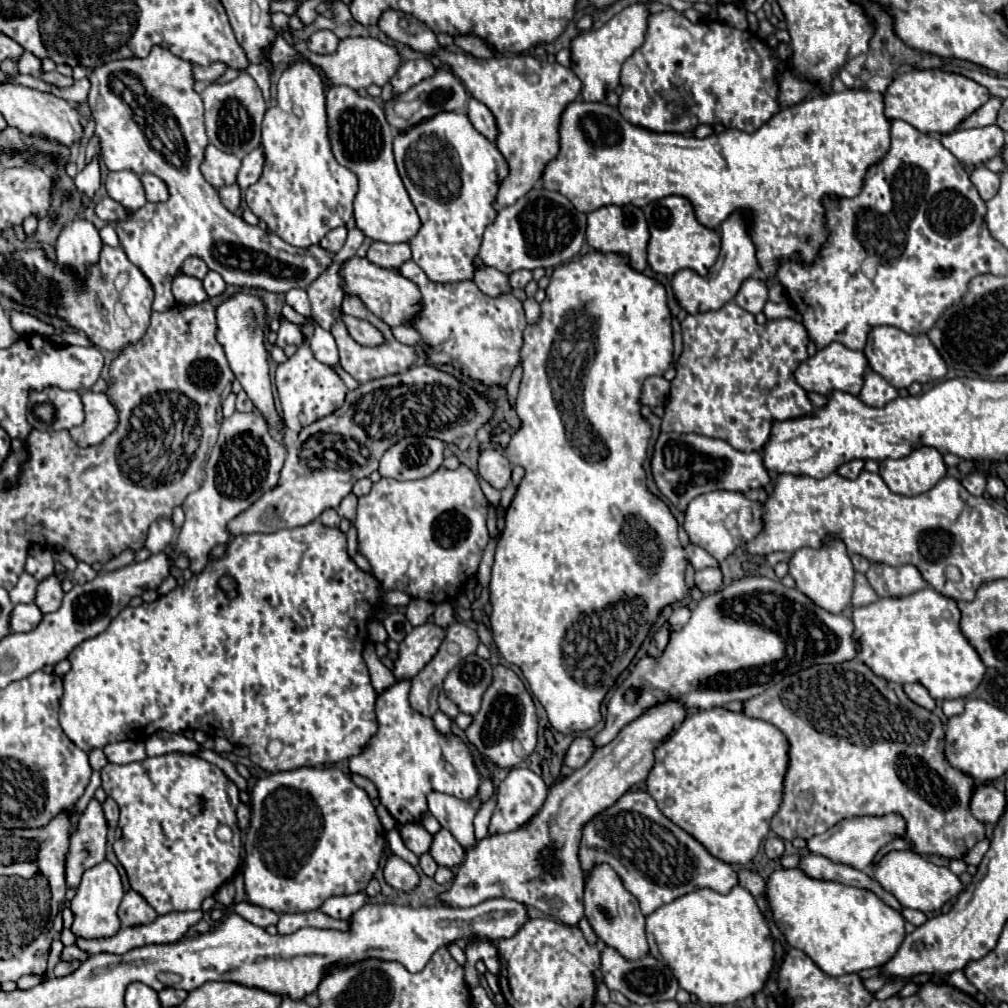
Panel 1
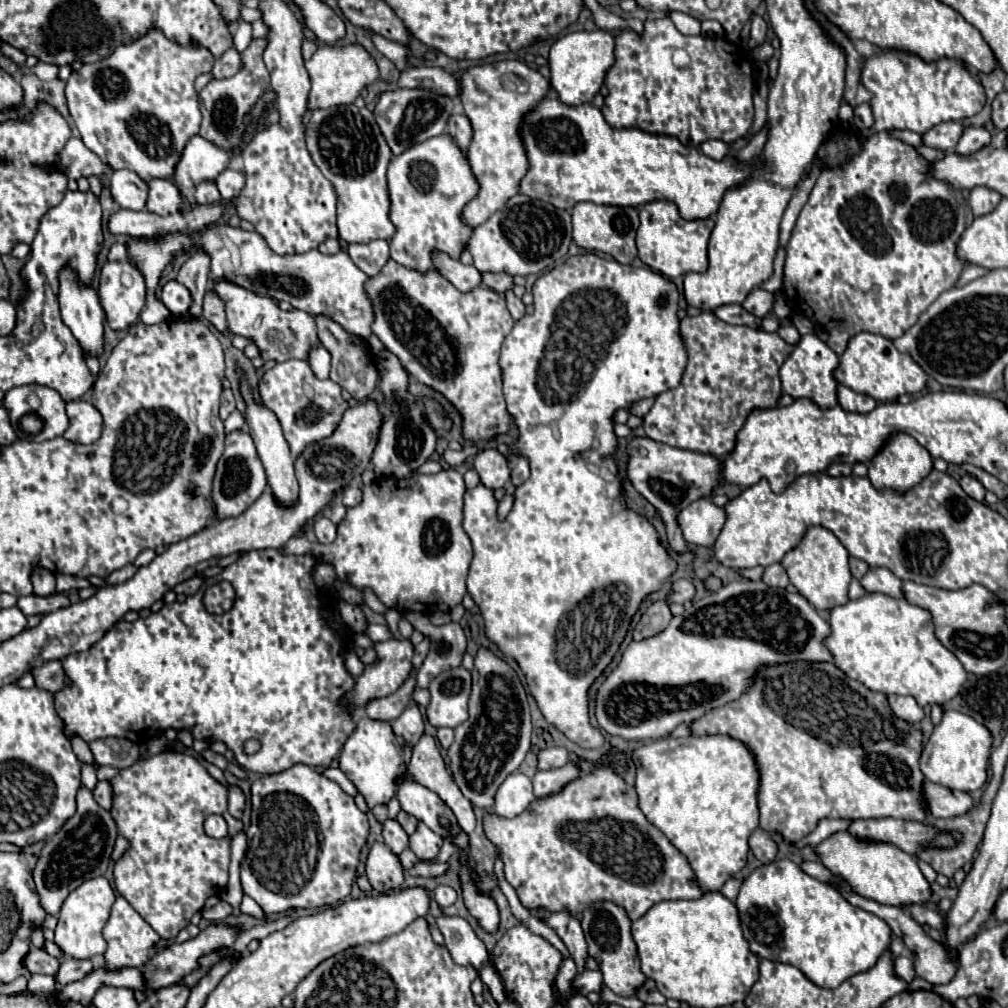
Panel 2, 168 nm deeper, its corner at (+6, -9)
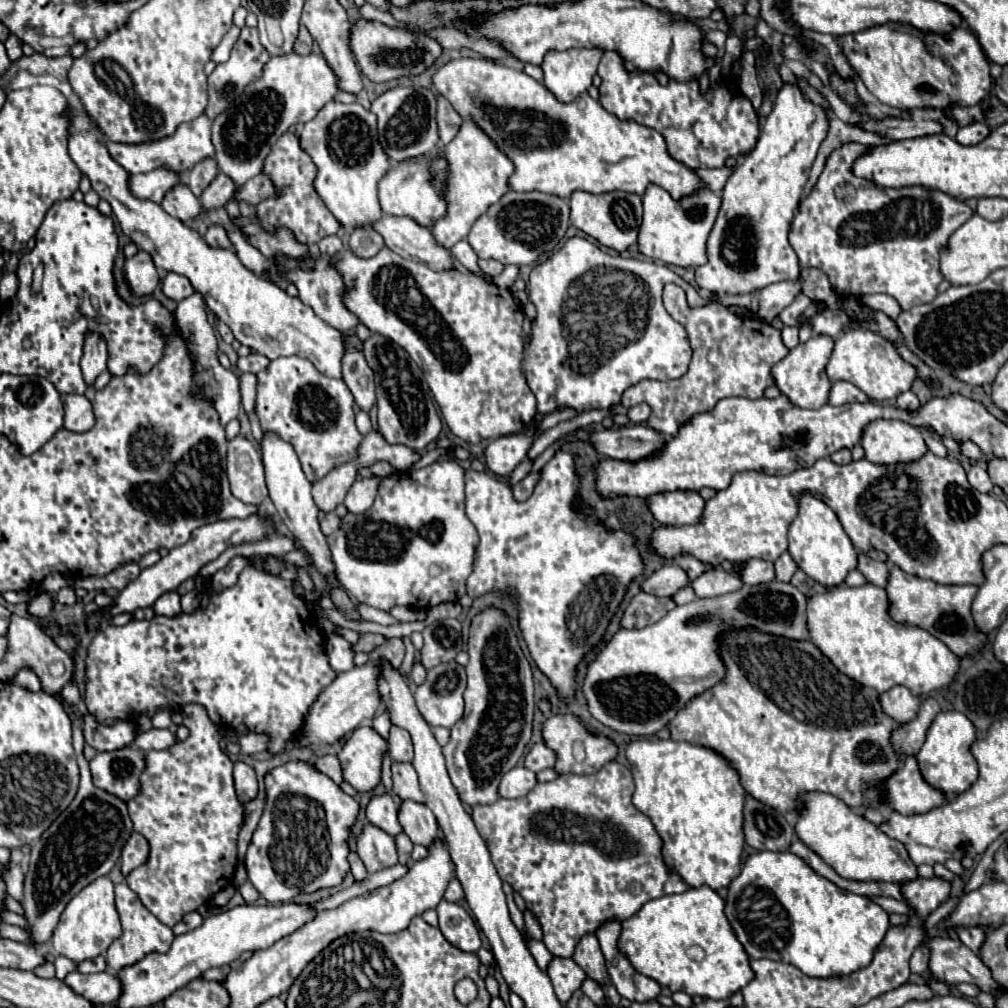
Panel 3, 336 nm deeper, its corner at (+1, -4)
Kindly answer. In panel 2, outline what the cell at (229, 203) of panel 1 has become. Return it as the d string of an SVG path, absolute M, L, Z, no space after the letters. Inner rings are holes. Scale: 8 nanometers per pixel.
M201 182L201 186L197 186L197 192L195 192L195 200L199 204L219 204L223 202L217 186L213 182Z

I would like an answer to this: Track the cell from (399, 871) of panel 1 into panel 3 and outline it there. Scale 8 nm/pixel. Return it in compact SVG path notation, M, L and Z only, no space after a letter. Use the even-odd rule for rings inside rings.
M366 823L356 837L356 855L362 859L368 873L376 873L398 863L394 837L390 837L372 823Z

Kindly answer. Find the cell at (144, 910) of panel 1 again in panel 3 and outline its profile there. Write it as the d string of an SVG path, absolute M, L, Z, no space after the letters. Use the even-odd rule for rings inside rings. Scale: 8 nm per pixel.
M118 883L116 885L116 907L118 907L118 913L120 913L120 921L122 921L122 937L116 939L110 947L108 947L108 955L106 955L106 961L108 961L108 967L112 971L118 971L126 965L132 965L136 961L140 961L144 955L148 953L166 953L170 949L170 943L174 939L174 933L168 925L160 923L144 905L142 901L138 899L138 895L126 885L126 883Z

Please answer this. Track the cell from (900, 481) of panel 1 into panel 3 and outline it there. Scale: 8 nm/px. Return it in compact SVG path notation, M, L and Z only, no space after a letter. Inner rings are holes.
M900 419L870 421L860 437L866 459L890 465L894 461L916 461L926 453L924 435L910 423Z

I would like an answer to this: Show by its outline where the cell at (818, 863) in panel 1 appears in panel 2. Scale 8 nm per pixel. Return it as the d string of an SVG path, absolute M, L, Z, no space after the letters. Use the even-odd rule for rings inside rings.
M833 876L833 878L835 878L835 888L839 890L839 894L841 894L849 904L859 906L859 908L863 908L863 910L867 910L867 912L879 916L881 920L885 920L885 922L889 924L889 928L893 930L895 936L903 938L905 946L913 952L915 976L919 976L919 978L923 978L923 980L927 980L927 982L931 982L931 984L947 984L947 982L951 982L951 978L953 978L953 974L955 974L955 970L957 970L957 968L955 968L957 962L949 956L949 952L945 950L945 946L943 946L941 942L931 940L931 938L923 932L923 928L921 928L909 914L905 914L905 910L895 908L895 906L885 906L885 904L879 904L879 902L873 902L873 900L861 896L861 894L857 894L849 882L845 882L845 880L837 878L837 876Z

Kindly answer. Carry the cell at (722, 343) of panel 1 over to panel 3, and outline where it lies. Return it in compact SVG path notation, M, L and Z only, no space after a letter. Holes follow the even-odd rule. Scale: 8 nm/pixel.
M684 291L670 293L664 297L664 305L668 313L684 325L690 345L692 345L692 361L688 371L674 381L638 381L630 385L622 393L622 405L630 407L628 399L634 399L636 403L646 401L652 407L650 415L650 427L658 433L664 433L666 437L674 435L678 427L688 421L694 413L710 411L720 399L724 397L762 397L764 389L770 387L774 381L770 377L770 369L774 363L778 363L788 349L782 343L780 331L770 327L768 323L760 319L750 317L738 317L730 313L720 303L710 303L706 307L690 307L686 303Z

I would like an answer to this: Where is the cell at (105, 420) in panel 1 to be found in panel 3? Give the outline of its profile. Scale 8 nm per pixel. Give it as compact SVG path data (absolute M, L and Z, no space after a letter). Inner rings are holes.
M76 393L64 395L62 403L64 403L64 429L82 433L94 427L92 405L84 395L76 395Z

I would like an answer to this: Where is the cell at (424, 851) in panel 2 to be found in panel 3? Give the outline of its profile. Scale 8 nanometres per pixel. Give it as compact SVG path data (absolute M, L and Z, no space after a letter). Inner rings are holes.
M404 799L398 807L398 821L412 843L428 847L438 837L438 821L424 803Z

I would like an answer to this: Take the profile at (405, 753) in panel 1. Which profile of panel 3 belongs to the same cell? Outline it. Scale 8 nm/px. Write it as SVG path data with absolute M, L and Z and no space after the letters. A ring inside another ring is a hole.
M358 727L338 753L342 777L356 791L372 791L380 783L382 753L388 749L386 741L374 733L372 727Z

